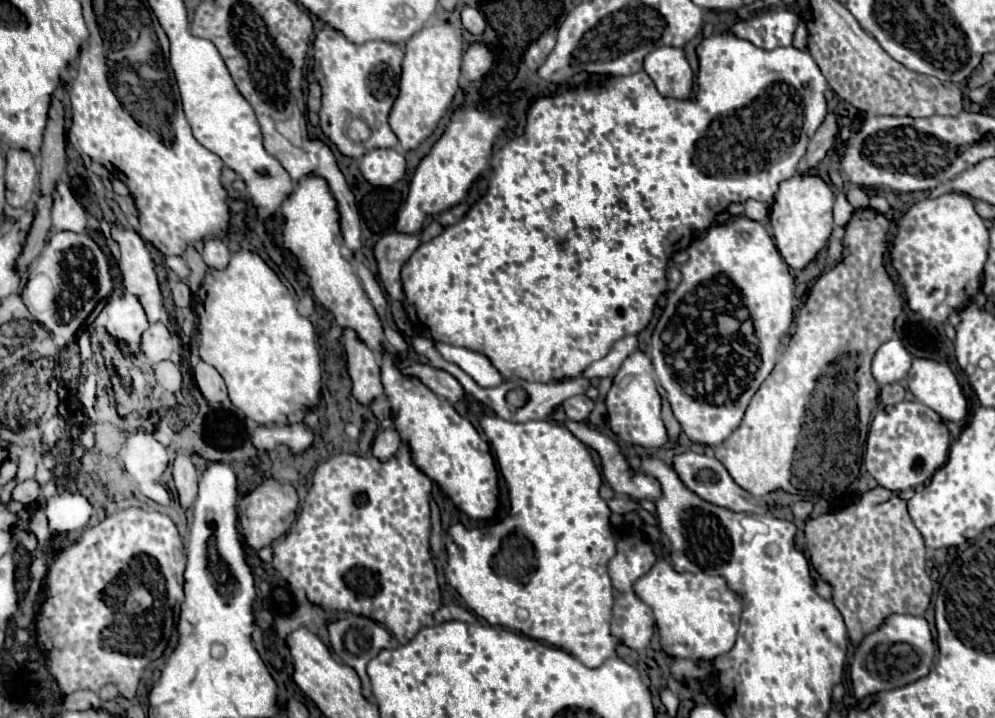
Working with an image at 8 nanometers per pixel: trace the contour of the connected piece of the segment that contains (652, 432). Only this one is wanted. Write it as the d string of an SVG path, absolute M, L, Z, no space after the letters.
M643 352L631 354L615 374L613 386L607 394L607 418L609 428L623 442L643 448L663 448L667 444L669 436L661 420L661 398L653 382L653 366Z

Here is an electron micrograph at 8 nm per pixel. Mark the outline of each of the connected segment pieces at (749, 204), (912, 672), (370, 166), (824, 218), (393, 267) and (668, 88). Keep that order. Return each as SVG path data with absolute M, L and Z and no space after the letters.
M747 200L745 202L745 216L757 222L765 222L769 216L769 206L765 202L757 202L757 200Z
M893 614L887 622L873 634L869 634L857 648L857 654L851 662L851 678L857 698L869 694L899 688L923 678L933 662L935 644L931 628L921 616L899 616Z
M379 148L371 150L361 158L359 164L363 176L373 186L393 186L405 176L405 156L391 150L391 148Z
M795 176L787 182L779 184L779 192L775 194L775 204L771 206L771 226L773 226L773 240L777 250L781 252L783 260L789 264L791 270L801 272L809 262L813 262L819 250L829 242L833 232L833 192L831 188L817 176Z
M391 232L385 234L375 244L375 258L379 264L379 276L393 300L403 300L403 286L401 286L401 266L409 260L409 256L417 250L421 240L415 234Z
M661 46L647 54L643 70L653 78L659 94L687 100L693 90L693 70L683 48Z

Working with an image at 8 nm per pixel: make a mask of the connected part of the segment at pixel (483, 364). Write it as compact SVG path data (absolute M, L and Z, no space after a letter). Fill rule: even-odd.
M437 342L435 348L447 362L453 362L463 372L467 372L481 388L499 386L503 382L501 374L495 370L495 366L491 364L491 360L485 354L473 352L467 348L457 348L457 346L443 344L443 342Z

